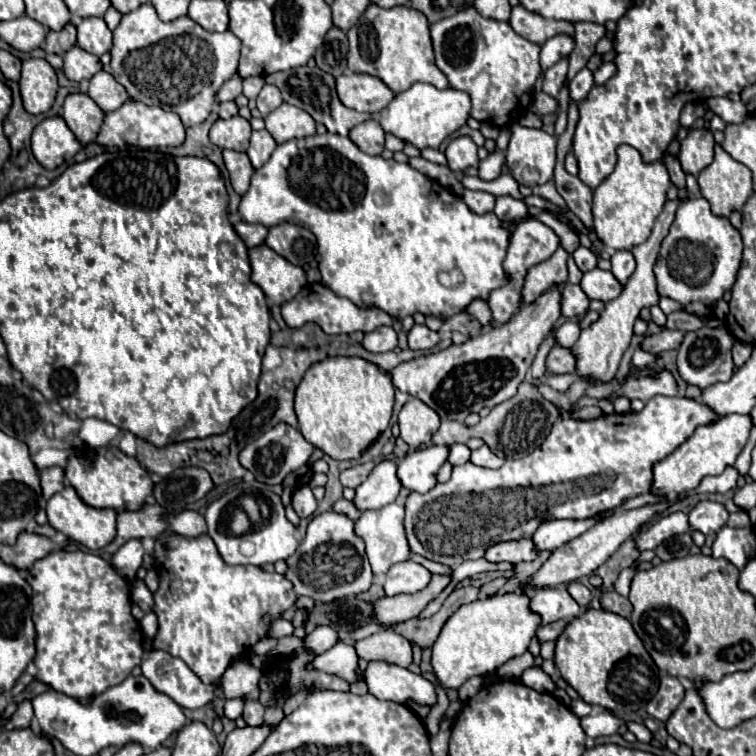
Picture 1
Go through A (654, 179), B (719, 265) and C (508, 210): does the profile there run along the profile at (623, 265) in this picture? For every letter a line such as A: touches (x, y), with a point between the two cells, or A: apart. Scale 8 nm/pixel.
A: touches (622, 249)
B: apart
C: apart

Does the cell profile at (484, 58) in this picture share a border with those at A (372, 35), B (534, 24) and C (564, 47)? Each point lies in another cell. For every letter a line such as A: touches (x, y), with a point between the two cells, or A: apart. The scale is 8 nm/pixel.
A: touches (434, 57)
B: touches (521, 35)
C: touches (539, 59)

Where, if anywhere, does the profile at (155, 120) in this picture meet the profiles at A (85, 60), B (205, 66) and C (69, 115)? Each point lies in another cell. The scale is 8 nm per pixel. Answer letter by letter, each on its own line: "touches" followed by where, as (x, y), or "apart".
A: apart
B: touches (162, 109)
C: touches (100, 126)

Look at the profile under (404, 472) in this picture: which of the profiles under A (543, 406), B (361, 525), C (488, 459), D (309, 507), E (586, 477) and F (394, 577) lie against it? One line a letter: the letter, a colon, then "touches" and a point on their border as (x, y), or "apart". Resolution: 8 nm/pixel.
A: touches (439, 443)
B: apart
C: apart
D: apart
E: touches (426, 492)
F: apart

